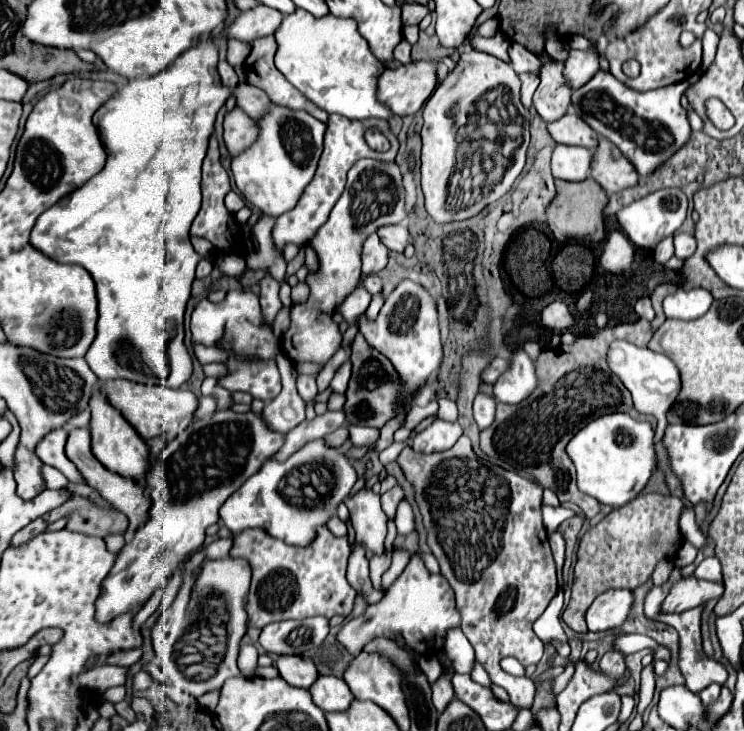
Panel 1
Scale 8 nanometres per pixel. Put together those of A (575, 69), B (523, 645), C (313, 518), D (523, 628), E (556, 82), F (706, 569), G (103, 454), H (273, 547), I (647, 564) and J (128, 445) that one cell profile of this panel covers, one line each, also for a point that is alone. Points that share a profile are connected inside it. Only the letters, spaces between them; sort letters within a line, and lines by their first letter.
A
B D
C
E
F
G J
H
I

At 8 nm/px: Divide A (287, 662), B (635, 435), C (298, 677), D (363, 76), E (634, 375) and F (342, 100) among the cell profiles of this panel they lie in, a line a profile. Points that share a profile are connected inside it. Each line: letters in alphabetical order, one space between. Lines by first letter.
A C
B
D F
E

